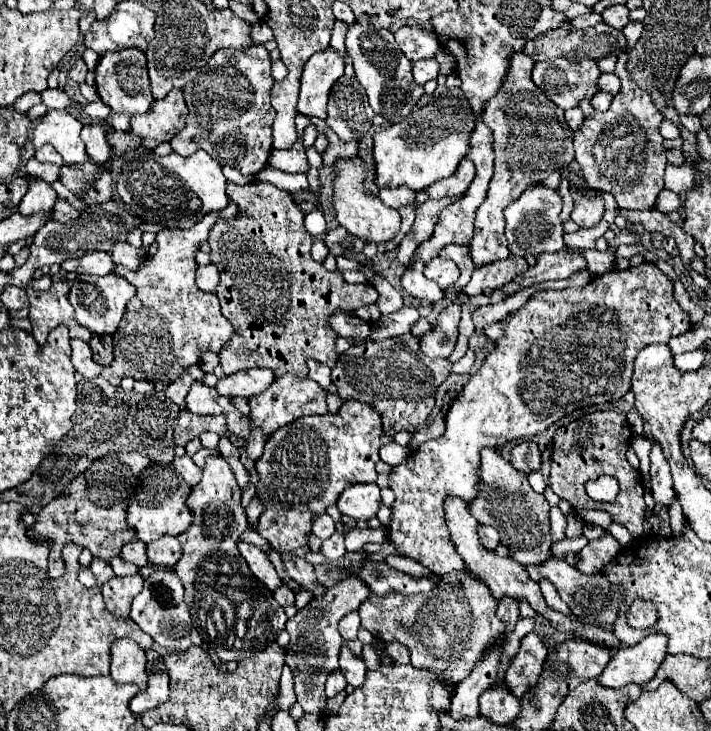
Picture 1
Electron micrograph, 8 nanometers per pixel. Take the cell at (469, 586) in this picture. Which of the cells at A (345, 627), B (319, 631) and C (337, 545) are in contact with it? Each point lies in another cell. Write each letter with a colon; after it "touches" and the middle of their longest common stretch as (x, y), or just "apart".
A: touches (359, 617)
B: touches (362, 601)
C: apart

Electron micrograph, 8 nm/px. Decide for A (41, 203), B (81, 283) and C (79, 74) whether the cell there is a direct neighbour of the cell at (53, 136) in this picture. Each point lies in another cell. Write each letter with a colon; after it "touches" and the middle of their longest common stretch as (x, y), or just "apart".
A: apart
B: apart
C: apart

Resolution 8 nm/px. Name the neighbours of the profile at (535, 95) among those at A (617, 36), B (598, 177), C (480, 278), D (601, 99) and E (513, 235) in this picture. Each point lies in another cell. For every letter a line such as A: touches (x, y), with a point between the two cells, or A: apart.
A: touches (528, 57)
B: touches (573, 146)
C: touches (493, 263)
D: apart
E: touches (505, 218)

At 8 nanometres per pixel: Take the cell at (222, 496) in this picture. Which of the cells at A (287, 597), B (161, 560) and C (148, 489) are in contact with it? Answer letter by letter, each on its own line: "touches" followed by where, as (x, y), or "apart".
A: touches (276, 600)
B: touches (181, 551)
C: touches (189, 511)

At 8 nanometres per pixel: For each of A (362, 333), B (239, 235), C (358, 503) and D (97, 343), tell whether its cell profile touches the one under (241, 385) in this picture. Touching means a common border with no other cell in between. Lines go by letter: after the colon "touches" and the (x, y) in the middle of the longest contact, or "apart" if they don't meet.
A: apart
B: touches (253, 368)
C: apart
D: apart

